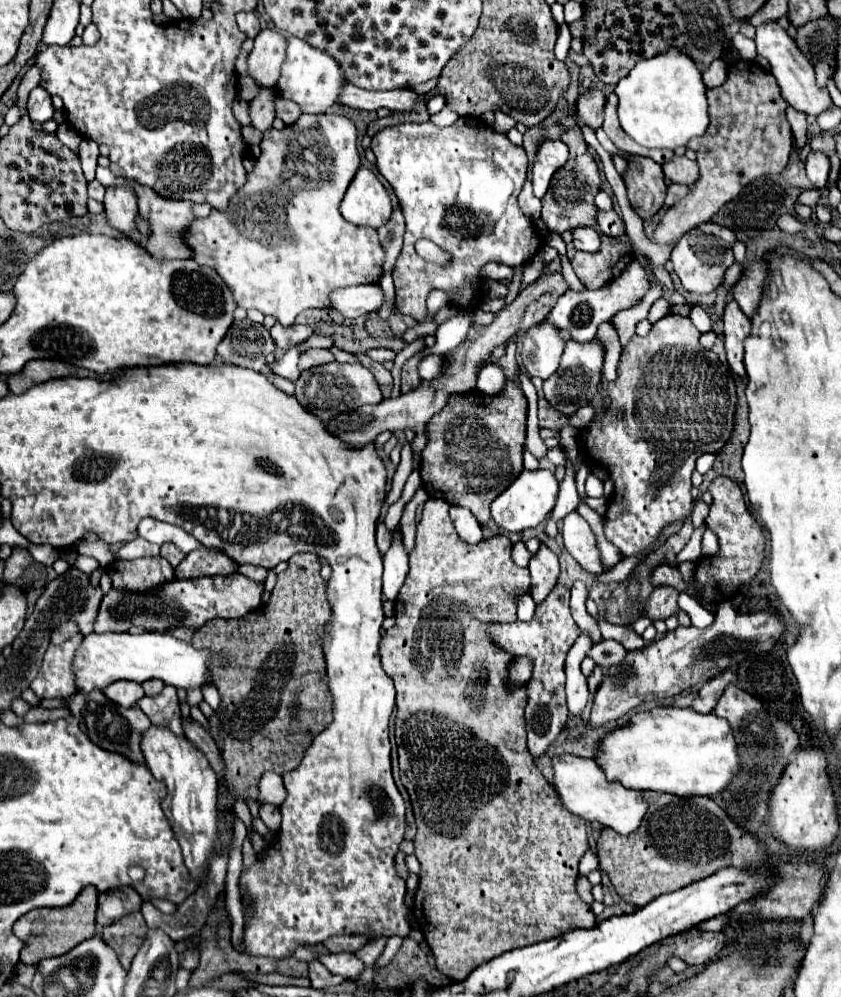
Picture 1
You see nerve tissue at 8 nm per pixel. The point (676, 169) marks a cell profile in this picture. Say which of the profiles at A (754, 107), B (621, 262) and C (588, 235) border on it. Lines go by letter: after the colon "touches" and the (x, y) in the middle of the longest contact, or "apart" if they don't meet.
A: touches (699, 172)
B: apart
C: apart

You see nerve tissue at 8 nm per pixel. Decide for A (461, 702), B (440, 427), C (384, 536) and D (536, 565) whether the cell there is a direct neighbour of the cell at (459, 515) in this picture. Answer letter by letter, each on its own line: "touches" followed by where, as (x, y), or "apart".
A: touches (456, 531)
B: touches (469, 511)
C: apart
D: apart

